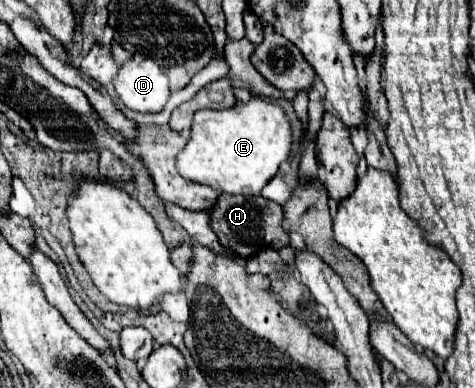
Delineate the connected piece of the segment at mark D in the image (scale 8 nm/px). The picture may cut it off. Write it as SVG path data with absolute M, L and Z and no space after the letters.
M150 58L128 60L114 76L114 90L130 110L158 112L170 98L168 78Z

